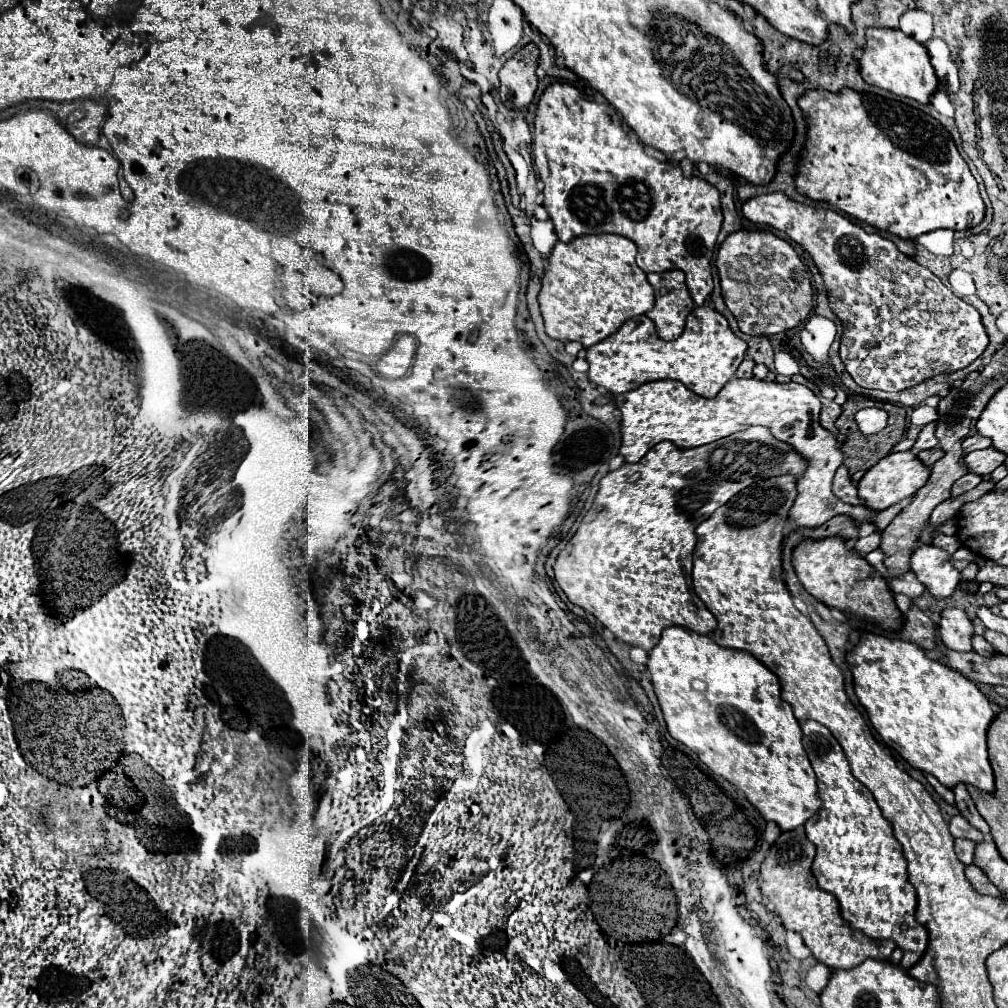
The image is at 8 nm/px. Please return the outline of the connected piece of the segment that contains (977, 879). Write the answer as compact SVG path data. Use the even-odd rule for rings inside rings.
M969 865L969 867L965 869L965 877L967 877L967 881L971 883L971 887L973 887L977 893L981 893L981 895L991 895L991 897L1001 897L1001 891L999 891L993 883L989 883L989 879L985 879L985 875L983 875L983 871L981 871L979 867Z

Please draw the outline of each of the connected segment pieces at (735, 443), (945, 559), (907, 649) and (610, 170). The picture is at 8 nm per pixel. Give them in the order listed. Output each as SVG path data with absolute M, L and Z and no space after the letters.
M747 427L739 433L701 445L695 449L681 449L669 441L657 443L639 463L623 463L617 471L609 471L599 481L593 507L583 517L577 533L567 547L559 553L553 569L555 581L567 595L567 599L595 615L617 639L645 651L653 649L667 627L685 627L689 631L709 635L717 627L717 619L701 603L691 587L693 547L697 537L693 535L695 523L707 519L727 499L737 495L757 479L769 475L795 475L805 471L805 461L787 443L781 443L769 435L765 427Z
M921 545L911 555L911 571L935 599L947 599L961 581L961 573L949 563L949 553L933 545Z
M873 633L861 637L859 645L847 655L847 663L855 679L855 693L887 747L897 751L911 767L935 775L939 783L949 789L959 783L967 783L989 795L995 793L993 769L987 759L987 729L997 713L991 709L989 699L973 681L945 667L943 663L929 659L915 643L901 639L891 641Z
M559 81L549 85L545 89L545 93L541 95L541 101L539 101L539 107L537 107L537 117L535 117L535 133L533 133L533 159L535 159L535 165L539 169L541 181L545 185L543 187L543 195L545 195L543 207L547 209L547 213L549 213L553 225L555 225L555 233L557 233L559 241L569 243L571 239L575 239L579 235L585 235L585 233L615 233L615 235L623 235L623 237L631 239L639 247L637 265L645 273L653 273L653 271L661 273L661 271L669 271L669 269L681 269L685 273L687 289L689 289L695 305L703 305L707 301L707 297L713 291L713 275L711 275L713 247L715 247L715 241L717 241L717 235L719 235L721 223L723 223L723 213L721 213L721 205L719 205L719 191L713 185L709 185L707 181L703 181L699 177L689 177L687 179L679 167L673 167L669 163L663 163L663 161L651 157L641 143L633 143L627 137L627 133L621 127L619 113L609 103L597 103L595 99L587 99L573 85L559 83Z

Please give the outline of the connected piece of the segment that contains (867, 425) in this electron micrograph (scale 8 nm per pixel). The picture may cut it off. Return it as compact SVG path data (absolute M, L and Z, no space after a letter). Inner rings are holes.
M877 407L861 409L855 413L855 421L864 435L871 435L871 433L881 431L887 425L887 413Z

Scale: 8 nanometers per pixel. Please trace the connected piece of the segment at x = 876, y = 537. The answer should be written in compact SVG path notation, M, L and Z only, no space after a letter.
M871 533L869 537L861 537L861 539L857 539L857 543L853 545L853 549L859 553L859 555L865 555L865 553L869 553L869 551L873 551L873 549L877 549L881 545L881 533Z

